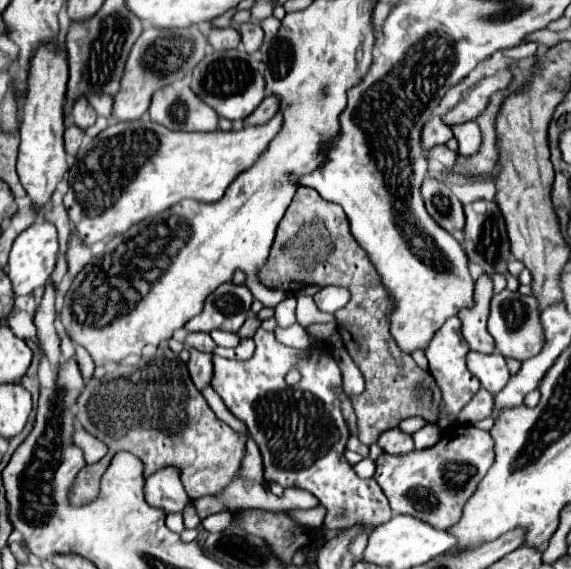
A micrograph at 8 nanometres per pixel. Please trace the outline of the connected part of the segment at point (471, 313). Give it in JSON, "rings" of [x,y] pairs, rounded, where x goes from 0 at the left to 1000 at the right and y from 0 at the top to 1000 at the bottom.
{"rings":[[[844,480],[834,494],[830,540],[809,543],[802,550],[802,557],[809,564],[809,589],[813,589],[816,603],[823,606],[827,617],[837,617],[837,620],[865,620],[865,613],[869,613],[869,603],[851,578],[858,522],[862,522],[862,487]]]}

